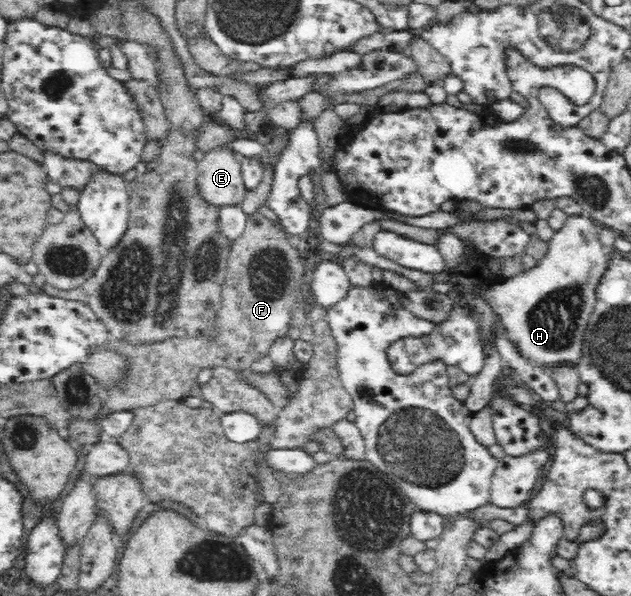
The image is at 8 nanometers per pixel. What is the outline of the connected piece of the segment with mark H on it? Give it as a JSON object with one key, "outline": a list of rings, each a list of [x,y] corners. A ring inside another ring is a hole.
{"outline":[[[582,215],[569,216],[564,226],[556,230],[548,241],[549,249],[534,269],[502,283],[494,283],[486,289],[476,287],[472,291],[472,295],[484,297],[492,305],[494,313],[500,314],[502,324],[506,326],[506,337],[517,347],[520,356],[530,360],[534,366],[547,369],[560,362],[576,364],[581,356],[584,332],[596,305],[596,289],[611,267],[609,250],[600,242],[600,233],[601,228],[592,219],[586,219]]]}

